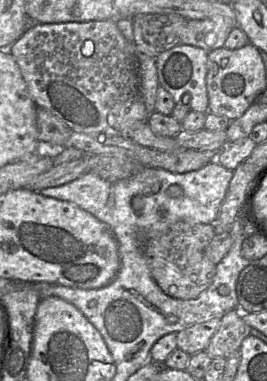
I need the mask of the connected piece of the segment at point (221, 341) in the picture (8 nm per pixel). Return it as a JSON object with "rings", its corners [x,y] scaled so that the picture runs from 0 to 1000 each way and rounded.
{"rings":[[[903,814],[850,819],[790,887],[772,924],[794,937],[854,940],[873,924],[899,919],[906,895],[936,879],[940,858],[906,835]]]}

